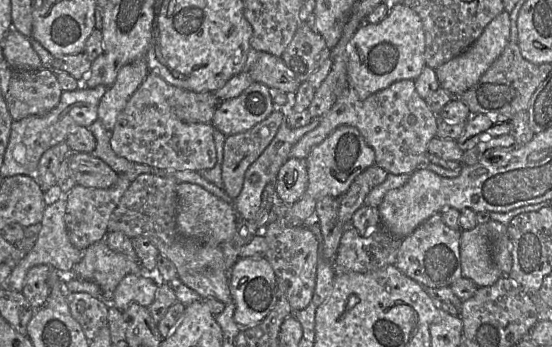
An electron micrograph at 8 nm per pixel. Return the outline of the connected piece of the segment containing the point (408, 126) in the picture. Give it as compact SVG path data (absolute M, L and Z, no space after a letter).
M402 79L379 90L366 99L361 99L356 90L350 86L337 98L333 106L321 117L319 125L311 132L305 134L290 150L289 157L305 160L310 152L322 143L335 129L347 125L355 127L364 137L366 143L375 152L375 164L393 175L411 175L420 167L426 167L426 158L429 142L436 137L439 117L422 98L412 79Z

